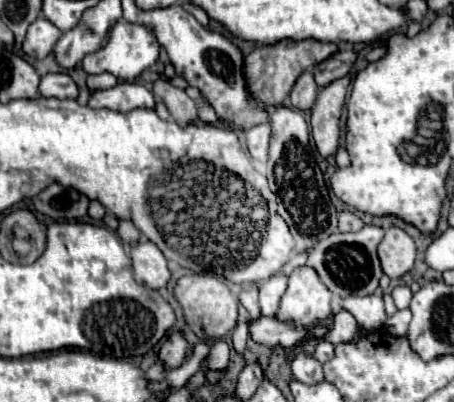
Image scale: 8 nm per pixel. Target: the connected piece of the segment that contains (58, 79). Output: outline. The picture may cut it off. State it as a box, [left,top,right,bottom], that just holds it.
[38,73,78,99]

